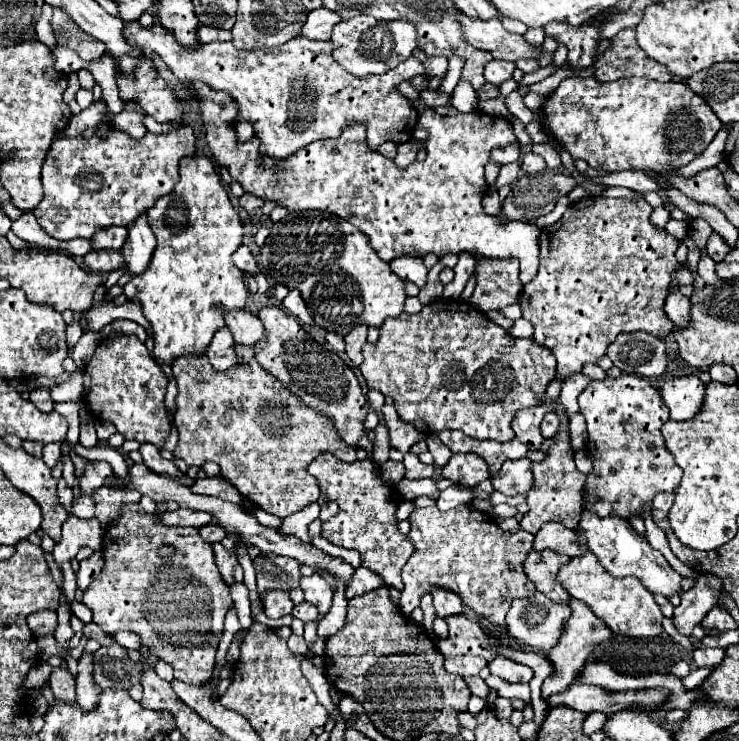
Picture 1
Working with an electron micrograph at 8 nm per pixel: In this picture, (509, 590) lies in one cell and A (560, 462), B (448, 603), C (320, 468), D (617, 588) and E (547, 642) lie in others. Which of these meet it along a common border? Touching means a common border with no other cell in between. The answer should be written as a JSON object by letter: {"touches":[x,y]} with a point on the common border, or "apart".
{"A":{"touches":[527,531]},"B":{"touches":[448,590]},"C":{"touches":[406,561]},"D":"apart","E":{"touches":[510,605]}}

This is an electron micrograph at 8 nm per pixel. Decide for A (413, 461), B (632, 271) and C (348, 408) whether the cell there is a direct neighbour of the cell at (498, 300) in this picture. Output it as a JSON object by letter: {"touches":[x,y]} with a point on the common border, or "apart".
{"A":"apart","B":{"touches":[520,293]},"C":"apart"}

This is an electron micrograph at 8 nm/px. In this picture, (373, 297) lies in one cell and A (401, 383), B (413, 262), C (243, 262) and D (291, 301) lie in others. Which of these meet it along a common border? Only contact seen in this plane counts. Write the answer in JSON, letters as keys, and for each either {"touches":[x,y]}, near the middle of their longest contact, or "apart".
{"A":{"touches":[390,317]},"B":{"touches":[395,273]},"C":{"touches":[257,262]},"D":{"touches":[304,302]}}

